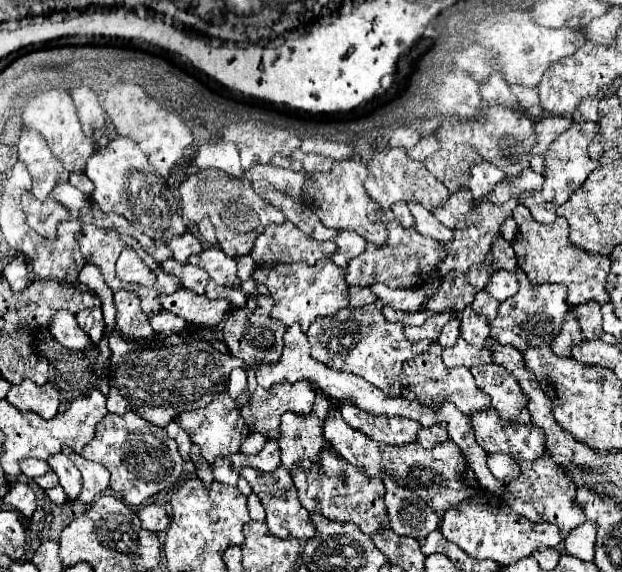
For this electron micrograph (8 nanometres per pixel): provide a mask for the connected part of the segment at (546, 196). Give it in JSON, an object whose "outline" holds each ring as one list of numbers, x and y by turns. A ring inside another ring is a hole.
{"outline":[[572,123,572,127,562,133,548,149,546,153,546,179,544,179,544,187,540,193,530,193,530,195,522,195,520,203,524,203,532,217,542,223,542,225,550,225,556,219,556,209,568,201,568,197,582,185,582,181,586,181,586,177,598,167,596,159,590,159,590,155,586,155,588,145,592,143,594,135,598,135,598,123]]}

